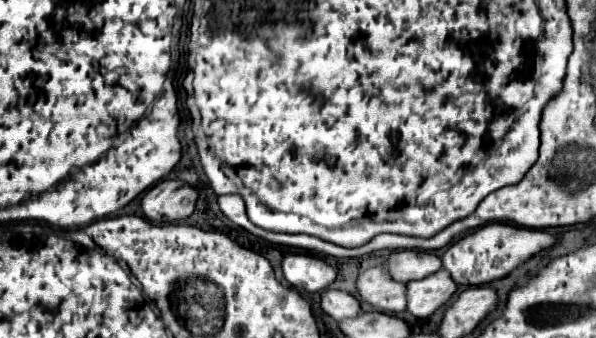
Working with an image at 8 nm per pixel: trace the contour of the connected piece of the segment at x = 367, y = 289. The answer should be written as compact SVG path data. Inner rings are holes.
M380 267L360 273L356 287L360 301L376 307L382 313L400 313L406 309L406 285L392 281Z

